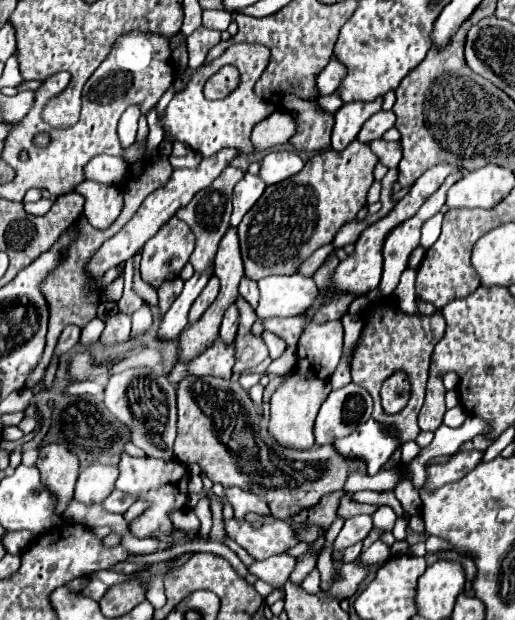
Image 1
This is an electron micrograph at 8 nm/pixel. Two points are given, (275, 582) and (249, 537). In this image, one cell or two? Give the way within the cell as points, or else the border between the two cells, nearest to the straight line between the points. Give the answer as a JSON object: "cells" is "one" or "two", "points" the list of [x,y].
{"cells":"two","points":[[256,561],[267,560],[268,558],[275,556],[276,554],[283,553],[290,554],[291,556],[297,558]]}

